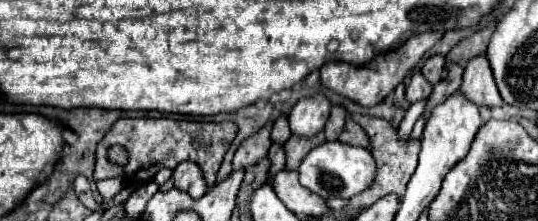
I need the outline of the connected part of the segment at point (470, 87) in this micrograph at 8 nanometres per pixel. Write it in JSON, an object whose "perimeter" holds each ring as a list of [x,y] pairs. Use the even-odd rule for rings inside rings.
{"perimeter":[[[486,52],[478,54],[476,58],[472,58],[466,64],[464,70],[464,82],[462,82],[462,94],[466,94],[466,98],[470,98],[472,102],[476,102],[478,106],[490,106],[490,108],[498,108],[502,106],[502,96],[496,88],[492,70],[490,70],[490,62],[486,58]]]}

